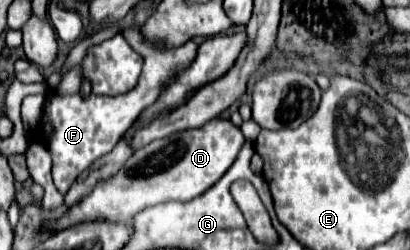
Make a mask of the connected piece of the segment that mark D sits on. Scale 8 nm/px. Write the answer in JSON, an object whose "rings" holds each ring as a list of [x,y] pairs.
{"rings":[[[211,119],[199,129],[187,129],[165,139],[157,139],[137,149],[113,179],[99,183],[89,197],[71,207],[61,219],[59,227],[65,229],[89,219],[121,221],[151,205],[165,201],[191,201],[203,195],[225,175],[225,171],[237,159],[243,143],[245,137],[241,129],[227,119]]]}

